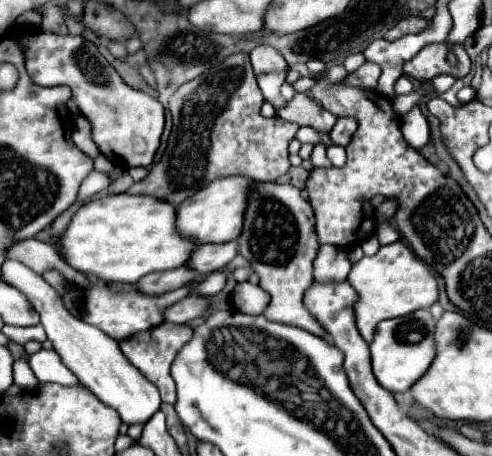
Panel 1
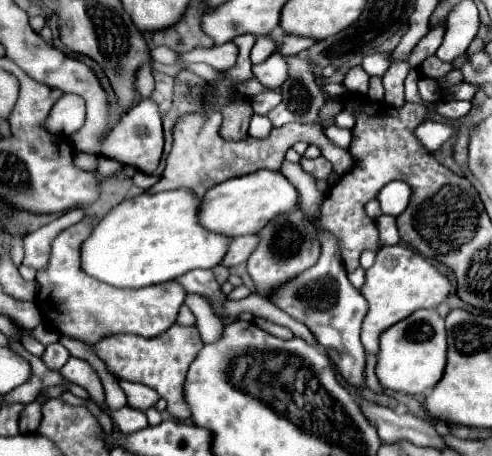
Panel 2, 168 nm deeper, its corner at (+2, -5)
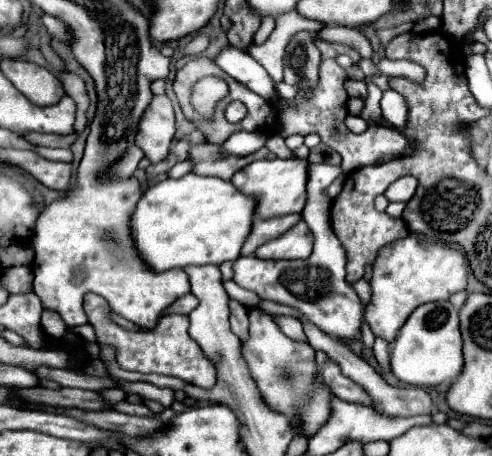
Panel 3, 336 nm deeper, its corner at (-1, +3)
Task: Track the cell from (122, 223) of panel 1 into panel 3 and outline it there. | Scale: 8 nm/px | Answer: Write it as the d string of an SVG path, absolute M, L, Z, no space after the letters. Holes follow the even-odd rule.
M186 174L178 180L166 178L154 186L150 186L142 198L138 200L132 216L130 216L130 234L132 242L136 244L136 252L140 260L152 272L166 272L172 268L186 268L186 266L204 266L204 264L222 264L226 260L236 260L240 256L240 248L250 232L254 214L254 200L244 196L236 190L230 182L220 178L206 178L196 174Z

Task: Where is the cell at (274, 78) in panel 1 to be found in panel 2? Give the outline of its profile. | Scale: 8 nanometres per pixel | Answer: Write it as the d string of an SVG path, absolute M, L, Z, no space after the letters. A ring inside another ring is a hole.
M279 48L273 52L273 56L269 56L269 60L255 64L253 74L261 84L265 84L269 88L281 86L283 80L287 78L287 64L285 64L285 58L281 56Z

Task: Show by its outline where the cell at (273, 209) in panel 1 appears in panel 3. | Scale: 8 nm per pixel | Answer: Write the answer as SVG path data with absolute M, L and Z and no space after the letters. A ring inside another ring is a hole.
M304 220L256 250L260 260L304 260L312 254L312 232Z

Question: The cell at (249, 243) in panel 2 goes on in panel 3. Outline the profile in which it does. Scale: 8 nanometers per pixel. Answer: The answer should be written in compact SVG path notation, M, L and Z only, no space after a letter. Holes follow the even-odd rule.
M292 214L292 216L272 218L272 220L254 220L252 230L250 230L250 234L248 234L248 238L246 238L246 242L244 242L240 254L242 254L242 256L252 256L254 250L256 250L260 244L264 244L264 242L268 242L268 240L274 240L276 236L284 234L284 232L286 232L292 224L296 224L296 220L300 220L300 218L302 218L302 216Z

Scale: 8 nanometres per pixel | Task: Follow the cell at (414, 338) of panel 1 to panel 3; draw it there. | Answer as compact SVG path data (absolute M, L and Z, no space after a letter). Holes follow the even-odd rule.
M446 300L418 306L398 330L392 344L390 366L394 376L412 386L436 386L442 382L452 382L460 374L462 364L464 358L458 330L458 310Z

